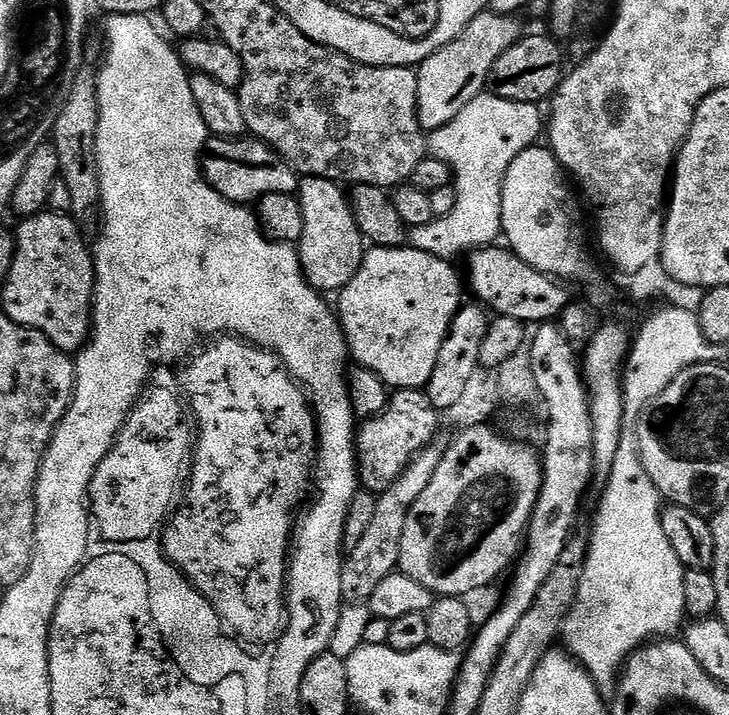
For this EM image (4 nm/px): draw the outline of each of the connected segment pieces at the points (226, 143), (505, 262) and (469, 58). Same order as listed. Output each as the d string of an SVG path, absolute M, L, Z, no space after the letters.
M217 139L205 147L200 157L200 171L211 188L222 194L222 198L252 206L266 194L293 194L297 191L298 173L291 164L267 146L240 143L244 142Z
M489 246L478 248L467 257L466 263L468 263L468 280L466 276L467 287L469 284L472 287L473 294L477 296L473 297L481 305L491 309L496 316L509 316L515 320L523 320L525 325L536 326L541 322L555 321L559 317L560 311L568 307L570 303L568 292L564 289L567 287L563 283L557 282L553 277L547 276L544 272L539 272L537 268L532 268L507 247Z
M491 10L479 12L458 39L442 46L418 65L418 122L425 133L439 133L446 122L462 114L462 106L487 89L494 62L525 35L526 29L520 25L520 19L519 15L499 16Z

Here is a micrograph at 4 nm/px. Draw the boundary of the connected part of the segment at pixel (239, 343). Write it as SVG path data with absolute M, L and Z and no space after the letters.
M230 335L213 339L209 344L212 345L209 348L201 347L183 365L183 367L185 366L185 393L183 392L183 395L186 400L186 395L188 395L189 401L187 400L187 403L190 405L190 412L194 417L198 435L194 440L192 476L188 480L188 490L184 493L182 506L176 509L174 515L167 521L163 531L164 555L167 563L176 568L185 579L192 583L193 588L198 589L210 601L214 610L222 612L228 620L237 623L240 632L249 640L256 640L268 646L284 631L286 623L286 577L290 567L290 541L294 536L294 521L297 519L302 505L309 499L310 485L314 480L314 465L318 455L318 421L304 389L293 380L287 368L281 364L280 359L273 352L267 352L264 348L258 348L255 344L249 344L246 340Z

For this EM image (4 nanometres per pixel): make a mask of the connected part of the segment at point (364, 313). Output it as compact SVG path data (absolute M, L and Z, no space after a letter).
M372 246L365 251L364 260L349 284L345 288L339 289L340 308L338 307L338 319L344 328L344 337L348 343L351 359L359 367L366 370L374 370L374 374L378 374L378 378L382 378L382 382L388 385L389 389L423 389L430 382L430 374L434 374L434 362L438 362L438 350L442 350L442 342L450 330L453 318L456 317L456 311L462 306L462 299L460 300L460 284L462 288L462 280L461 277L460 280L456 277L456 272L452 267L453 265L449 261L438 258L434 254L426 254L414 246L401 246L399 248L377 248Z

